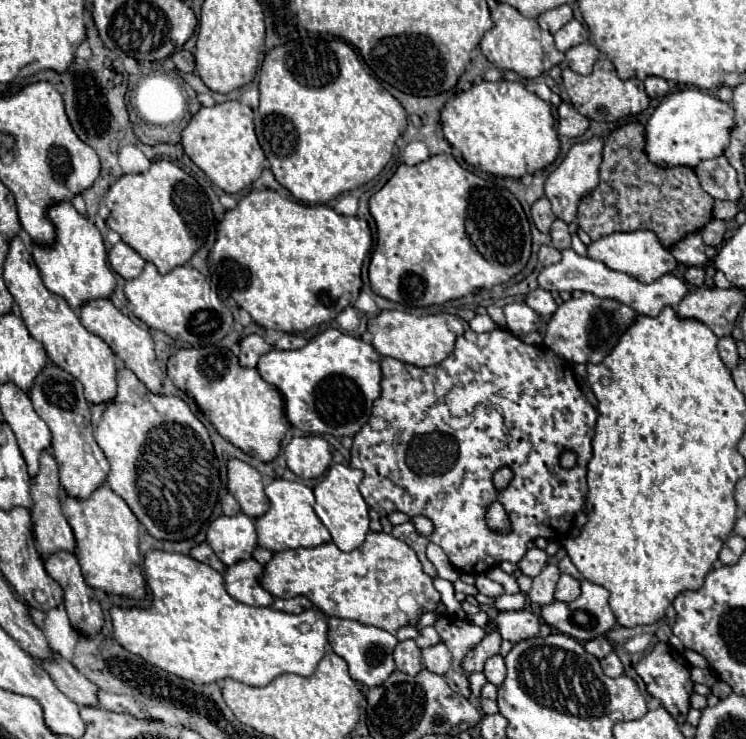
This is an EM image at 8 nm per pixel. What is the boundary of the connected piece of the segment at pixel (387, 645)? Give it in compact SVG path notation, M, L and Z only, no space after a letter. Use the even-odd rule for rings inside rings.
M343 618L329 620L329 644L331 644L333 652L347 662L351 678L369 688L383 684L395 670L393 648L397 642L399 640L393 634L389 634L381 628L375 628L375 626L367 626L367 624L359 624L355 620L343 620Z

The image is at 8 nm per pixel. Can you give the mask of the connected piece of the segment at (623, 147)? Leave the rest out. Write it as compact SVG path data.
M641 122L623 124L605 138L599 178L599 186L581 202L577 214L579 228L585 230L591 240L613 232L653 230L661 244L671 248L689 232L699 232L713 220L713 198L703 192L693 168L661 168L649 162L645 154L645 126Z

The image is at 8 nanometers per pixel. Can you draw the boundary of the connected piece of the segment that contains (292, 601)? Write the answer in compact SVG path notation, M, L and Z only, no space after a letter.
M295 596L295 598L289 598L289 600L277 598L273 602L273 608L275 610L281 610L281 612L289 612L289 614L301 614L303 610L313 608L313 604L305 596Z

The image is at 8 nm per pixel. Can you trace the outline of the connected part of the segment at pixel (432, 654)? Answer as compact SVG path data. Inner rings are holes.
M439 642L431 648L425 648L421 660L429 672L435 672L439 676L443 676L445 672L451 670L451 652L447 650L447 646L443 642Z

